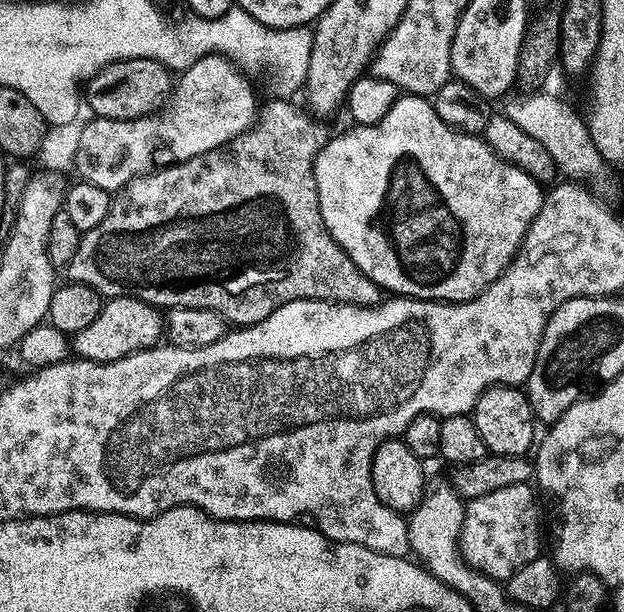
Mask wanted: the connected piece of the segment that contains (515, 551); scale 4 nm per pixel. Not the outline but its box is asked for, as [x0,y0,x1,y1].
[460,484,541,580]

